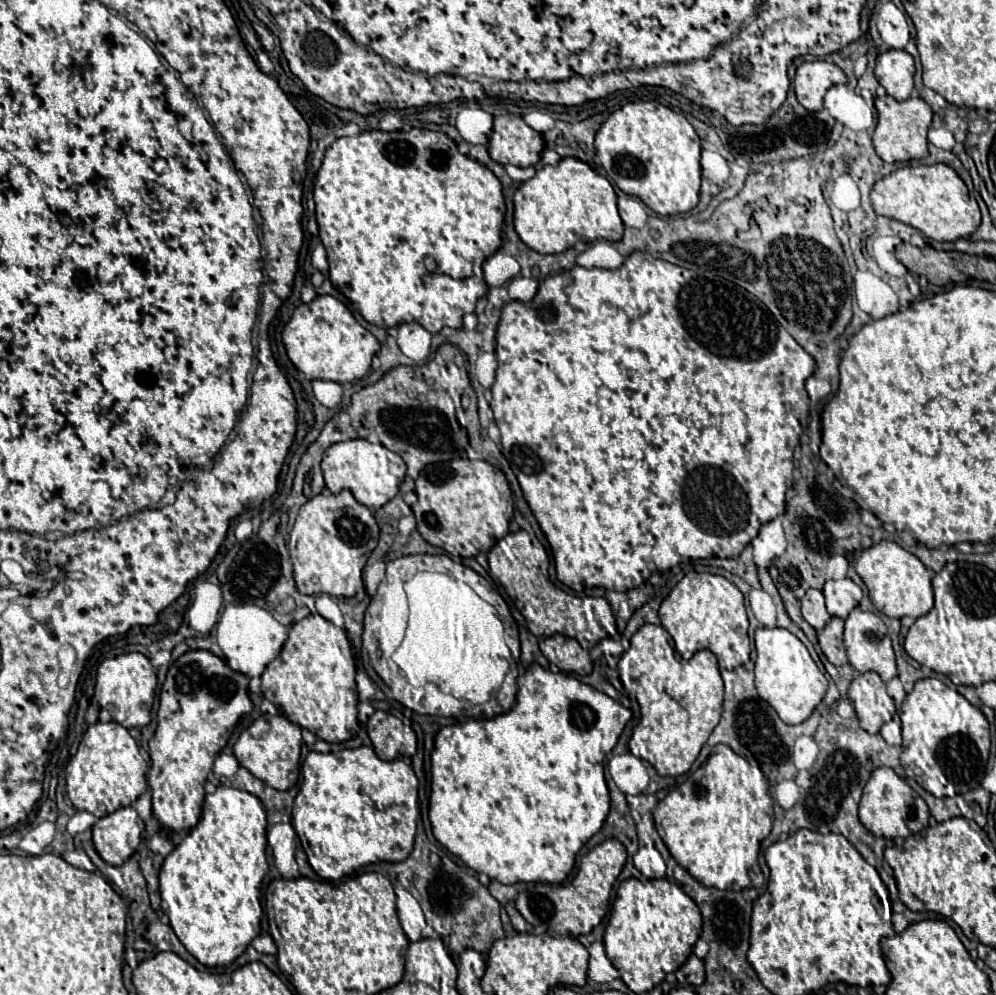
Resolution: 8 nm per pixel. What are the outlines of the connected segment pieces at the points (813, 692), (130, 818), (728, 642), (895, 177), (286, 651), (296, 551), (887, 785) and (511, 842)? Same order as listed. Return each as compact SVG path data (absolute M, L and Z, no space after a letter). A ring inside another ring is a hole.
M758 628L754 634L756 642L756 690L786 724L804 722L814 708L822 702L828 680L808 654L806 646L784 628Z
M132 806L100 818L92 828L94 848L110 866L122 866L138 848L144 822Z
M688 572L668 594L668 598L662 602L660 610L658 610L660 622L662 626L668 630L668 634L674 640L676 652L688 660L694 656L694 652L698 650L710 650L716 658L718 664L732 670L740 664L748 662L750 656L750 640L748 640L748 616L746 616L746 608L744 608L744 596L742 592L728 582L722 576L714 576L714 574L698 574L698 572Z
M942 162L932 166L904 166L890 172L872 186L870 202L876 214L900 220L938 242L970 238L980 226L978 202L970 198L966 184L956 170Z
M310 614L290 626L288 640L278 658L272 660L262 674L260 690L290 722L310 730L320 740L344 742L354 736L354 730L360 730L354 674L356 668L346 632L320 614Z
M328 490L320 492L318 496L310 498L304 506L300 506L294 528L290 532L288 550L294 564L296 588L300 590L300 594L332 594L336 598L356 596L360 590L364 590L362 568L376 544L378 544L378 524L370 508L358 504L350 490L342 490L338 496L330 494Z
M876 768L864 786L858 816L862 826L870 830L874 836L894 840L894 838L908 838L928 828L930 810L926 802L892 768Z
M532 664L524 676L518 678L518 696L516 706L502 716L496 716L492 720L468 720L464 724L446 726L436 734L434 740L434 752L432 752L432 782L430 782L430 822L434 838L446 846L454 856L458 856L464 864L468 864L472 870L486 874L492 880L498 880L502 884L516 884L516 882L550 882L558 884L564 882L566 876L574 868L574 860L578 850L584 846L584 842L594 836L608 810L610 810L610 796L608 786L604 780L604 758L606 754L616 746L618 736L622 734L626 722L630 720L632 712L624 708L622 704L614 702L608 694L578 682L576 678L564 674L564 672L550 672L544 670L540 664Z

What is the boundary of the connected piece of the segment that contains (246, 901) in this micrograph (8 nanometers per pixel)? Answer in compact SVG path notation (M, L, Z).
M218 786L216 792L206 794L200 822L182 838L180 846L172 850L172 854L162 864L160 874L162 910L170 918L170 926L174 928L178 940L198 962L210 968L224 966L246 950L246 946L260 930L263 913L260 896L266 872L268 862L264 804L246 790Z

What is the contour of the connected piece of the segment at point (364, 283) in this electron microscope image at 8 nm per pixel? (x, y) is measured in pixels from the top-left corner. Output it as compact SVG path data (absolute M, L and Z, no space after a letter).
M422 128L396 130L396 132L370 130L370 132L360 132L358 136L338 138L326 148L322 166L316 176L314 202L316 202L316 220L320 228L320 240L326 248L328 262L330 262L330 280L334 288L340 290L370 324L386 328L386 326L398 326L402 322L418 322L430 334L440 332L444 326L460 328L462 316L474 312L478 298L488 292L488 286L482 274L482 264L502 244L500 234L502 234L502 222L504 222L504 210L506 210L502 186L486 166L460 154L456 142L450 140L444 132L432 132Z

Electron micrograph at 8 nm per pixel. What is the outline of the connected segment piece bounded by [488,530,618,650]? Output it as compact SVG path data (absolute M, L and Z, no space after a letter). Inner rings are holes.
M510 532L498 540L488 552L488 564L492 578L500 580L506 588L534 636L564 634L568 638L576 638L584 649L590 650L598 644L598 640L617 635L615 617L608 601L604 597L578 597L556 587L549 579L544 546L540 542L532 542L528 532Z

